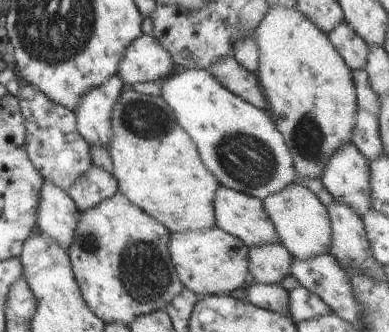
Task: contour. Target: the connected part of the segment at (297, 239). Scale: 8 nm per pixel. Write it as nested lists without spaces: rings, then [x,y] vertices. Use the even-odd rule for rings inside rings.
[[[299,183],[289,184],[285,190],[267,196],[262,200],[263,208],[277,230],[281,244],[295,260],[309,260],[313,256],[325,254],[331,244],[331,222],[323,203],[307,188]]]

